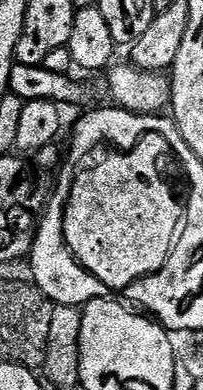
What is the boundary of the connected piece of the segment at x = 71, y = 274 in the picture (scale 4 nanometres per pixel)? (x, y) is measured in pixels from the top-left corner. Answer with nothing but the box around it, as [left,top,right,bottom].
[29,199,109,307]

